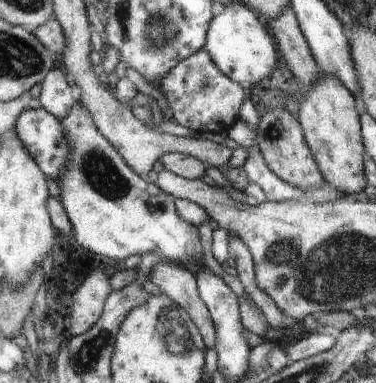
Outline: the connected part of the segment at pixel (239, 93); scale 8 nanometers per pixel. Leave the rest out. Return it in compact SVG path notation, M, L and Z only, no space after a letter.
M205 50L181 61L159 86L172 110L173 120L200 134L226 132L229 124L240 119L240 110L247 97L247 91L224 76Z

